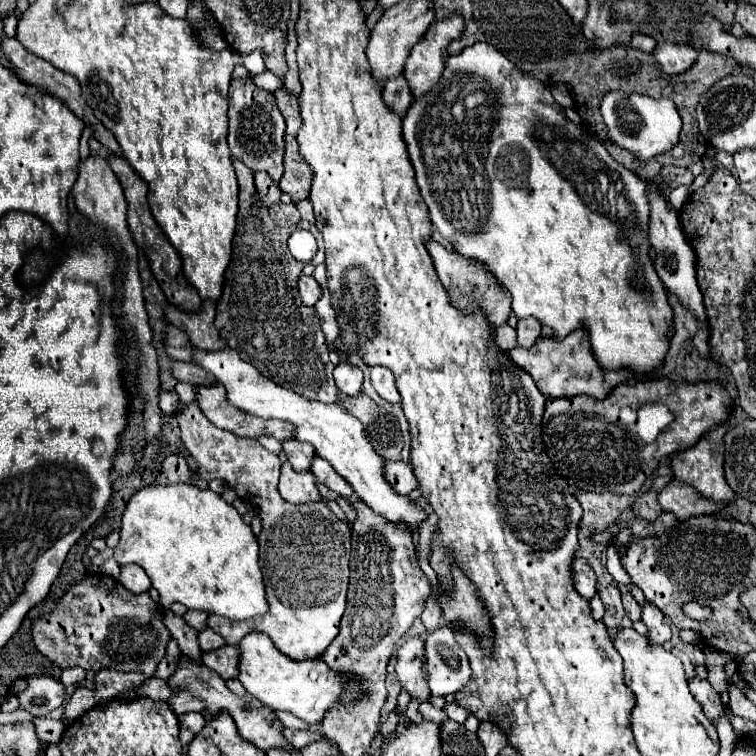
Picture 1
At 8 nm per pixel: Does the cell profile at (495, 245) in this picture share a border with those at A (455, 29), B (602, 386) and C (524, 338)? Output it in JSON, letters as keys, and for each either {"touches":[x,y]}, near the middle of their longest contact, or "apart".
{"A":{"touches":[436,83]},"B":{"touches":[591,350]},"C":{"touches":[534,318]}}

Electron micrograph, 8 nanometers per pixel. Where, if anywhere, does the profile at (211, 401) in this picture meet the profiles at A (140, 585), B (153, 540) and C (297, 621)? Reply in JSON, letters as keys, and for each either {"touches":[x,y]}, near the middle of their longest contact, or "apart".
{"A":"apart","B":"apart","C":{"touches":[218,426]}}

